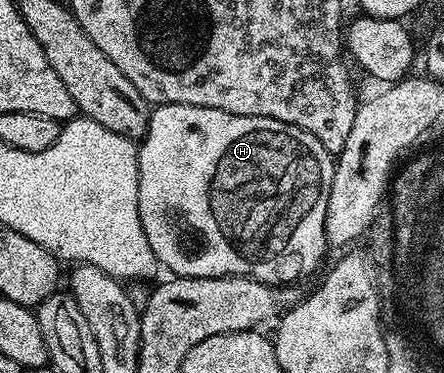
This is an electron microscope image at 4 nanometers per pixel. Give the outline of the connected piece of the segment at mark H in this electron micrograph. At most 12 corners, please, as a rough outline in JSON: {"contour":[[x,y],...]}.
{"contour":[[154,106],[139,221],[177,277],[293,285],[334,156],[271,117]]}

